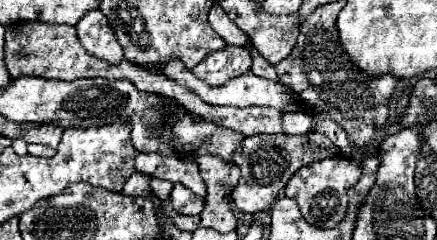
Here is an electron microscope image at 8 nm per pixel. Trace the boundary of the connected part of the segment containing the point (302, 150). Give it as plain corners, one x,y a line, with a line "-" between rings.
316,131
296,135
296,137
288,137
288,135
246,137
240,143
240,149
236,151
236,155
232,155
232,163
236,167
240,167
240,171
242,171
242,177
236,185
236,189
232,191
232,201
244,213
266,211
266,209
270,209
268,205
272,205
278,199
280,191
286,187
290,177
300,167
310,165
314,161
322,161
326,157
334,157
338,153
340,151
332,145
332,141
326,135
316,133

